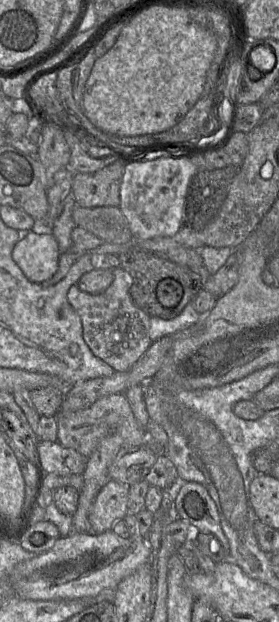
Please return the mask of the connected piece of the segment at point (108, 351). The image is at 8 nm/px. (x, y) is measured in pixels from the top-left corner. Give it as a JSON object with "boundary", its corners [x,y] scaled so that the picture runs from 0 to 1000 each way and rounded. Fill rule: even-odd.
{"boundary":[[[430,429],[398,434],[409,450],[373,469],[319,473],[262,458],[244,466],[240,482],[290,513],[297,545],[330,568],[412,598],[444,598],[466,593],[548,551],[534,539],[538,508],[495,495],[466,477],[470,442]]]}

